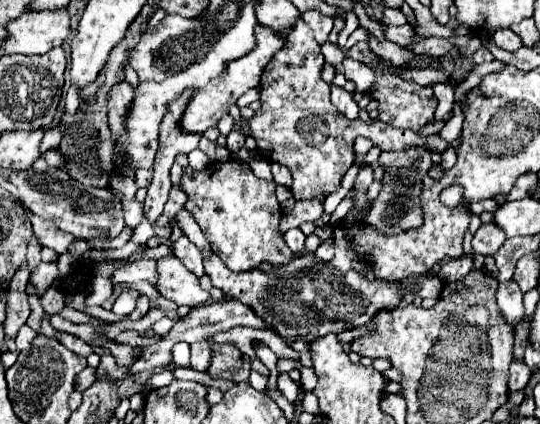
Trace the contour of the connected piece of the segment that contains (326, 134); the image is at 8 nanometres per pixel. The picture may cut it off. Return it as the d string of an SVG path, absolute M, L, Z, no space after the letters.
M299 19L293 31L287 37L285 49L277 51L275 57L263 71L261 77L261 109L245 121L249 125L251 137L257 141L259 155L267 161L281 163L289 167L293 175L293 197L295 199L313 199L327 197L337 191L341 177L353 163L353 143L359 135L371 139L381 151L397 151L407 147L425 147L433 153L445 153L449 143L439 135L419 135L409 129L397 129L381 121L363 123L349 121L333 109L329 101L329 83L321 79L323 67L321 47L317 45L313 31Z

